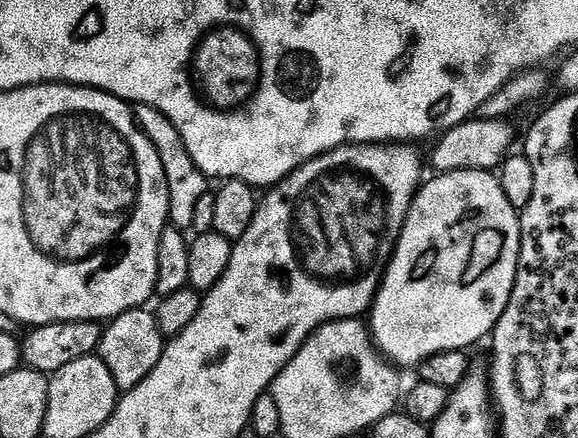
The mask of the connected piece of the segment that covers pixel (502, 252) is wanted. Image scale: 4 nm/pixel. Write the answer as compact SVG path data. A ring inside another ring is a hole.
M445 171L435 177L437 179L432 179L429 183L427 180L416 192L410 213L404 222L400 240L396 242L396 251L392 255L392 260L388 262L388 270L384 272L380 290L376 292L376 302L370 308L370 316L372 315L370 330L376 346L379 347L381 355L385 359L401 368L412 366L415 368L424 360L434 357L438 353L472 349L479 339L487 340L491 336L492 330L498 325L498 321L510 301L510 293L514 289L514 281L518 273L520 217L514 209L514 205L510 205L510 201L506 201L506 193L502 189L499 178L490 171Z

